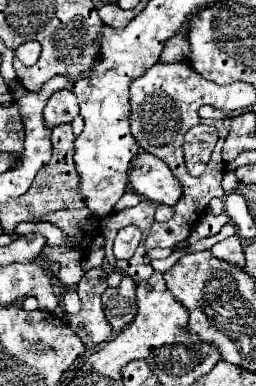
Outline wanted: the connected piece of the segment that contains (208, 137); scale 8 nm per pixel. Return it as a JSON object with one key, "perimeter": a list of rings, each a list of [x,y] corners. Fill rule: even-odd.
{"perimeter":[[[195,126],[185,134],[183,140],[184,161],[191,174],[201,174],[205,170],[205,164],[211,158],[217,138],[219,138],[219,134],[213,126]]]}

